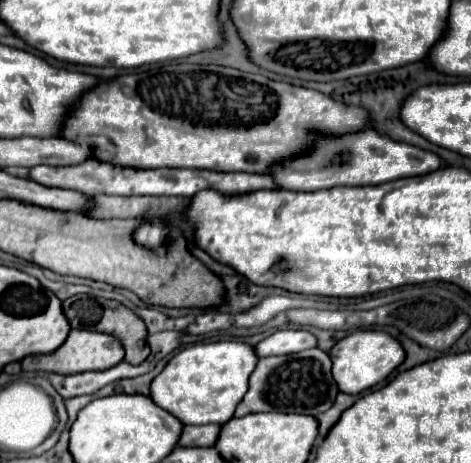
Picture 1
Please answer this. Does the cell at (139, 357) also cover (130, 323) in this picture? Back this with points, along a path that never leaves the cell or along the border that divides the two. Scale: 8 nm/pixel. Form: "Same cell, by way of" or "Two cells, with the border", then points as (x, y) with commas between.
Same cell, by way of (133, 340)

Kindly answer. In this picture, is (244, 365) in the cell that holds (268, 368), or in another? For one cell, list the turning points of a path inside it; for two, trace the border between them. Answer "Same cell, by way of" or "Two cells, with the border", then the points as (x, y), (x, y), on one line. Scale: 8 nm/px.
Two cells, with the border (234, 417), (238, 404), (244, 399), (248, 391), (250, 376), (256, 369), (259, 359)

